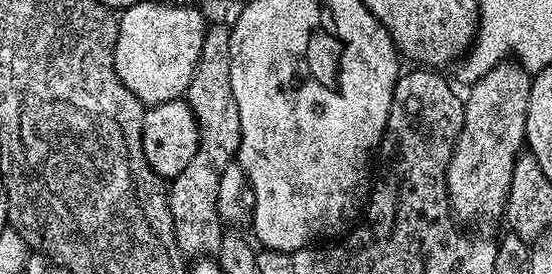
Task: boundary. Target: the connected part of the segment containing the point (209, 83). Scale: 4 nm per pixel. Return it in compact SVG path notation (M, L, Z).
M221 22L210 23L205 29L203 50L199 50L199 62L184 95L184 99L189 101L189 108L197 115L197 127L201 130L199 146L183 174L172 180L167 188L177 245L189 258L216 257L223 235L223 221L217 213L219 174L234 163L237 142L241 139L239 106L235 102L235 94L231 94L229 34L230 29Z

